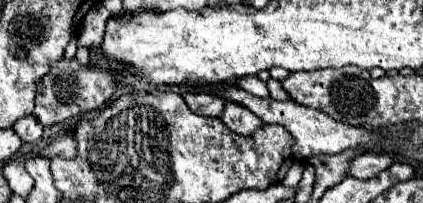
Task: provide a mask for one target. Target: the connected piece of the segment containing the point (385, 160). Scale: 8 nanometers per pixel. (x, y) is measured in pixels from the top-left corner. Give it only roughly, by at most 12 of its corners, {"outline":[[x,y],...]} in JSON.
{"outline":[[359,154],[347,176],[369,180],[393,162],[389,154]]}

